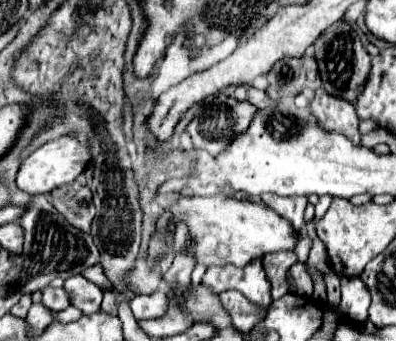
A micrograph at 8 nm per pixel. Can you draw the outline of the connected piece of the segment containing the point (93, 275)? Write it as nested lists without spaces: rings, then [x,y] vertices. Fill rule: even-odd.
[[[96,263],[96,265],[92,265],[92,267],[88,267],[88,269],[84,269],[82,271],[82,275],[88,279],[88,281],[92,281],[92,283],[96,283],[102,291],[106,291],[106,289],[112,289],[112,283],[106,279],[106,275],[102,273],[102,267],[100,267],[100,263]]]

